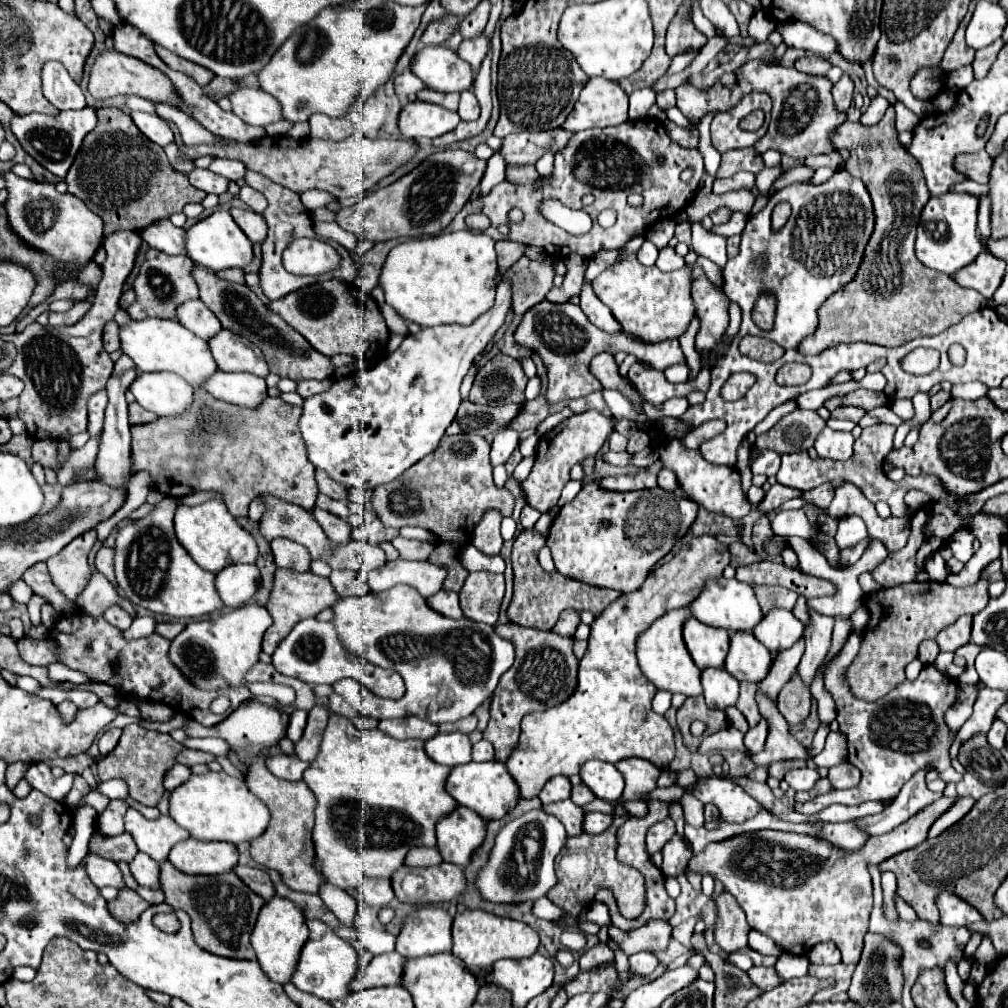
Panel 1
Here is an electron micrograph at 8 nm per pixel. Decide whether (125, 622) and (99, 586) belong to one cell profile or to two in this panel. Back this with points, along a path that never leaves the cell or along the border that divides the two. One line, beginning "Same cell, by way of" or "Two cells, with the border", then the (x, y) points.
Two cells, with the border (103, 616), (104, 611), (106, 611), (106, 609), (108, 609), (110, 605), (120, 604), (127, 612), (129, 612), (133, 620)

